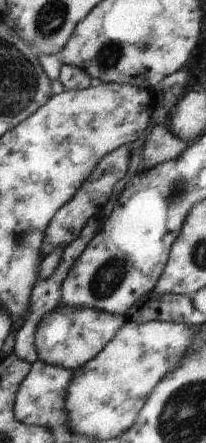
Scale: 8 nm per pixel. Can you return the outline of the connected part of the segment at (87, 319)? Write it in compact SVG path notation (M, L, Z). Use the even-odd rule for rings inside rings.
M86 307L82 310L54 309L48 312L38 324L35 338L36 353L46 364L76 372L78 368L85 366L102 352L110 340L115 339L116 332L125 322L124 315L112 315Z

